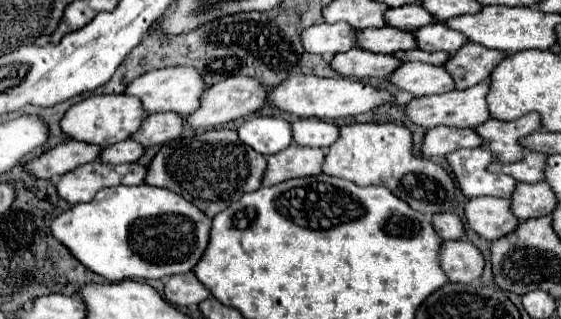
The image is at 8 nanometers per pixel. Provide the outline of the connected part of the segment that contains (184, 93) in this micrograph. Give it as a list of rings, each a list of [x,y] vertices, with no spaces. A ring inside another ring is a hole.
[[[166,67],[166,69],[154,69],[140,77],[136,77],[124,91],[124,95],[138,97],[142,101],[142,109],[146,113],[160,113],[160,111],[172,111],[178,115],[188,115],[192,109],[198,109],[198,99],[204,91],[204,81],[200,73],[194,67]]]

